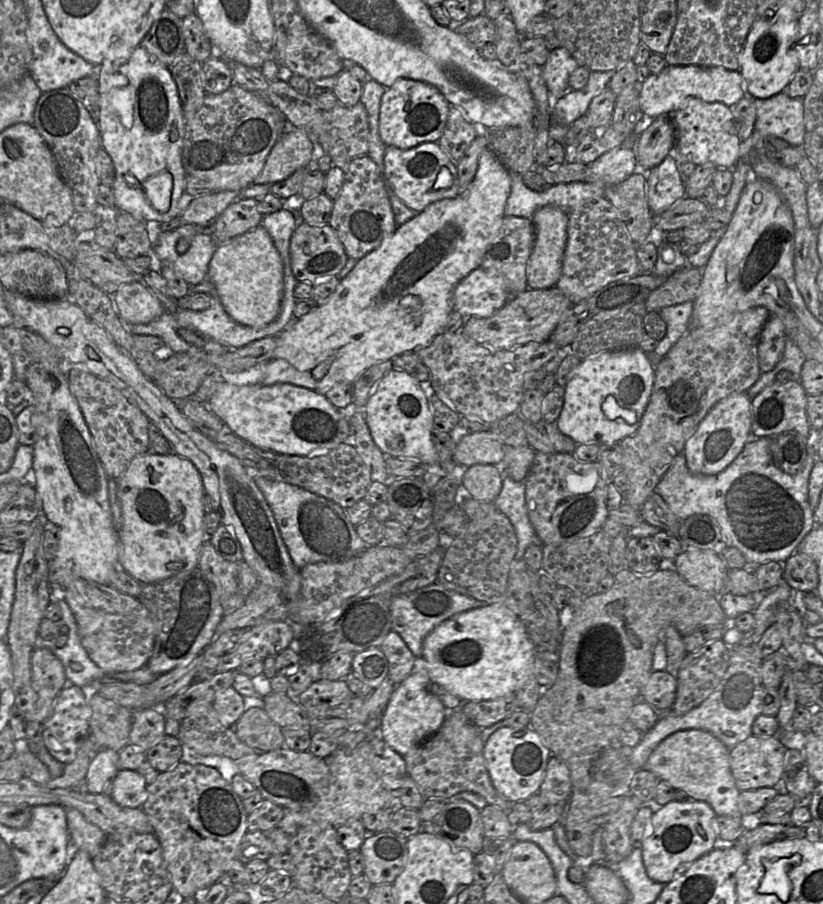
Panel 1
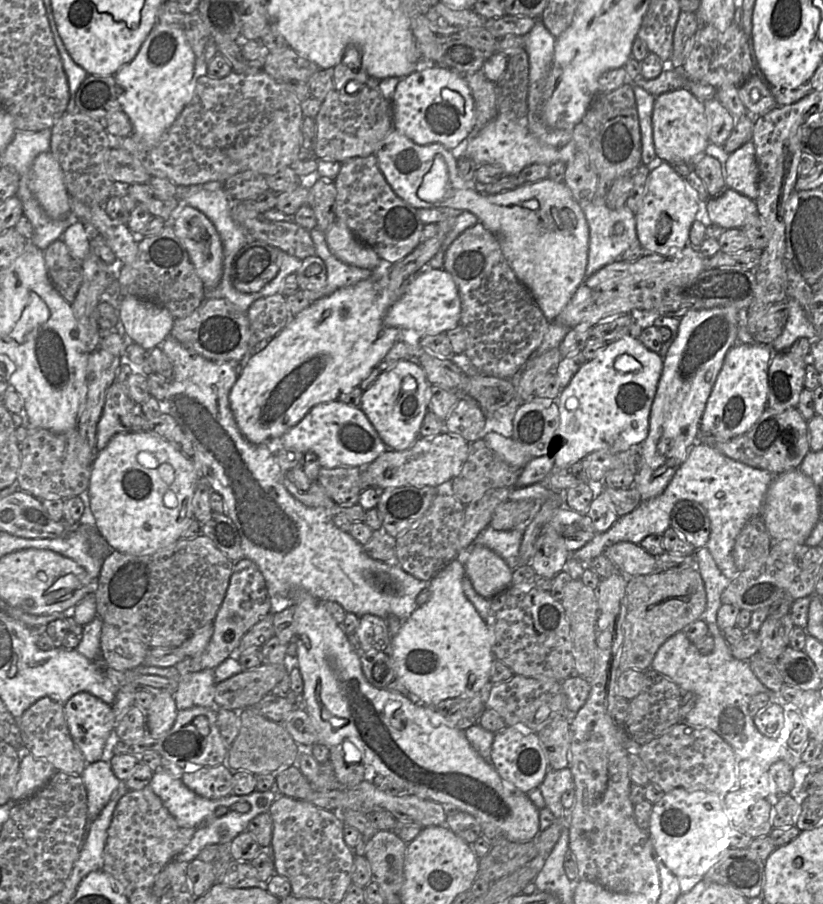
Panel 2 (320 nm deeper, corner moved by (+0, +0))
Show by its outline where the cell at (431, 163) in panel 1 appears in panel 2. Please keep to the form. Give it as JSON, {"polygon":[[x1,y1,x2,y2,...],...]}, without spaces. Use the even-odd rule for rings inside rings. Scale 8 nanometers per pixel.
{"polygon":[[393,128,378,145,375,152,375,157,377,159,377,164,380,171,384,175,387,183,390,185,394,193,414,208,450,208,449,210,469,211,473,213,478,218,478,221,481,222,485,226,485,228,488,229,492,234,494,234,495,237,498,239,502,253,509,266,514,271,518,280,529,290,536,304,539,306,549,322,553,322,556,320,558,315,568,304,573,294,576,292,577,288,586,279,585,273,588,264,589,251,589,228,580,204,574,199,570,189,566,186,564,181,555,182,549,178,545,178,532,183,524,183,512,190,501,192,498,194,479,193,475,190,475,180,473,180,472,182,466,182,460,177,457,163,459,156,457,152,453,152,439,143,418,145]]}

